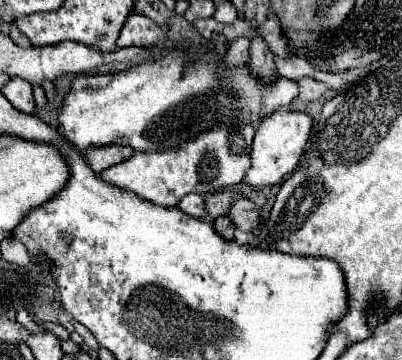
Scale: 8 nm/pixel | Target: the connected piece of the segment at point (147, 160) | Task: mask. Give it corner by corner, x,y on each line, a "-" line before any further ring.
218,125
190,137
178,145
178,149
164,149
154,153
134,153
128,161
106,169
100,177
106,183
118,185
138,197
162,207
176,207
176,203
188,193
216,193
224,187
236,185
250,169
254,127
252,125

